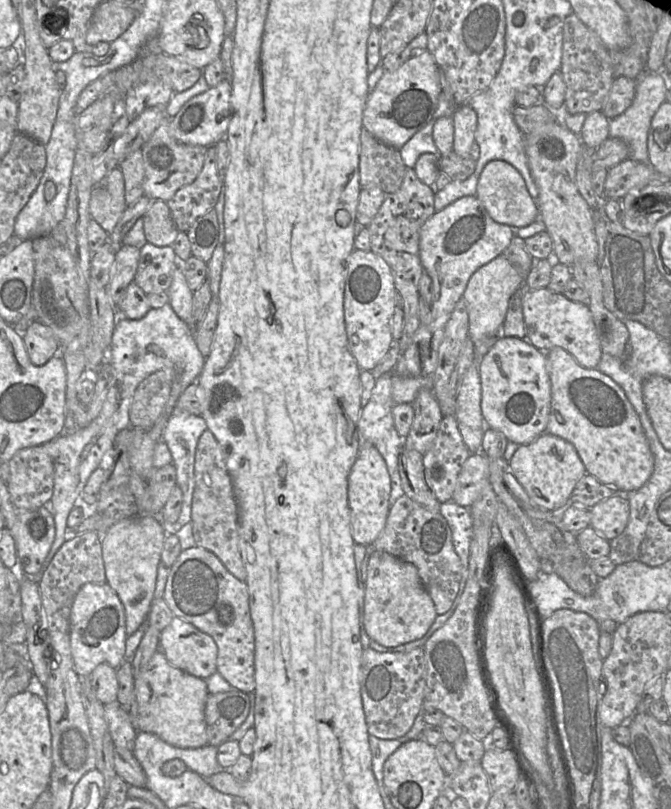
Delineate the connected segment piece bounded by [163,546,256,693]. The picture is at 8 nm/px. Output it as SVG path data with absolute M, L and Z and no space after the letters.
M195 546L182 550L169 568L163 599L174 616L213 638L218 647L217 672L236 689L254 692L255 635L246 582L232 575L214 553Z

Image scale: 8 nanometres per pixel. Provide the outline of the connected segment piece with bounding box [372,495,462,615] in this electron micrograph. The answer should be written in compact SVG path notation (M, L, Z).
M406 495L399 497L390 506L385 528L372 545L375 553L384 551L416 566L438 615L451 609L460 588L462 563L455 552L449 524L439 511L430 510Z

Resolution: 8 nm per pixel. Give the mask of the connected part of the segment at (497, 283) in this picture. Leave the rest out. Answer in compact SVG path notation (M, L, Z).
M503 254L481 266L472 274L462 299L468 313L468 336L474 343L486 337L499 337L509 300L523 285L524 279L525 276Z

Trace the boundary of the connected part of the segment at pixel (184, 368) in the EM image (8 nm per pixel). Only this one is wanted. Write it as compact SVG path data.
M170 304L151 308L141 319L118 318L105 359L112 367L115 383L108 391L99 415L88 426L42 444L54 465L54 488L49 502L56 526L55 539L42 571L73 532L68 527L67 518L76 507L75 502L81 496L89 477L98 468L104 454L115 450L116 435L131 426L129 410L138 385L149 375L162 371L170 373L172 383L177 382L186 389L197 381L205 359L196 345L192 327L177 316Z

